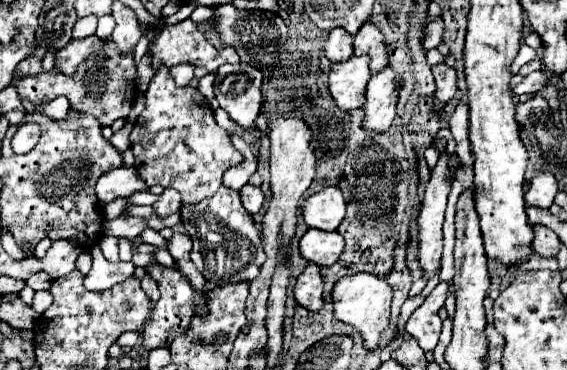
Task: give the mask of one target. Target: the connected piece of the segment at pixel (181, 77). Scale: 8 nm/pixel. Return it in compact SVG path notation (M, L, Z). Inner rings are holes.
M192 64L172 66L170 72L172 72L172 78L174 78L176 86L188 86L188 82L194 78L194 66Z

